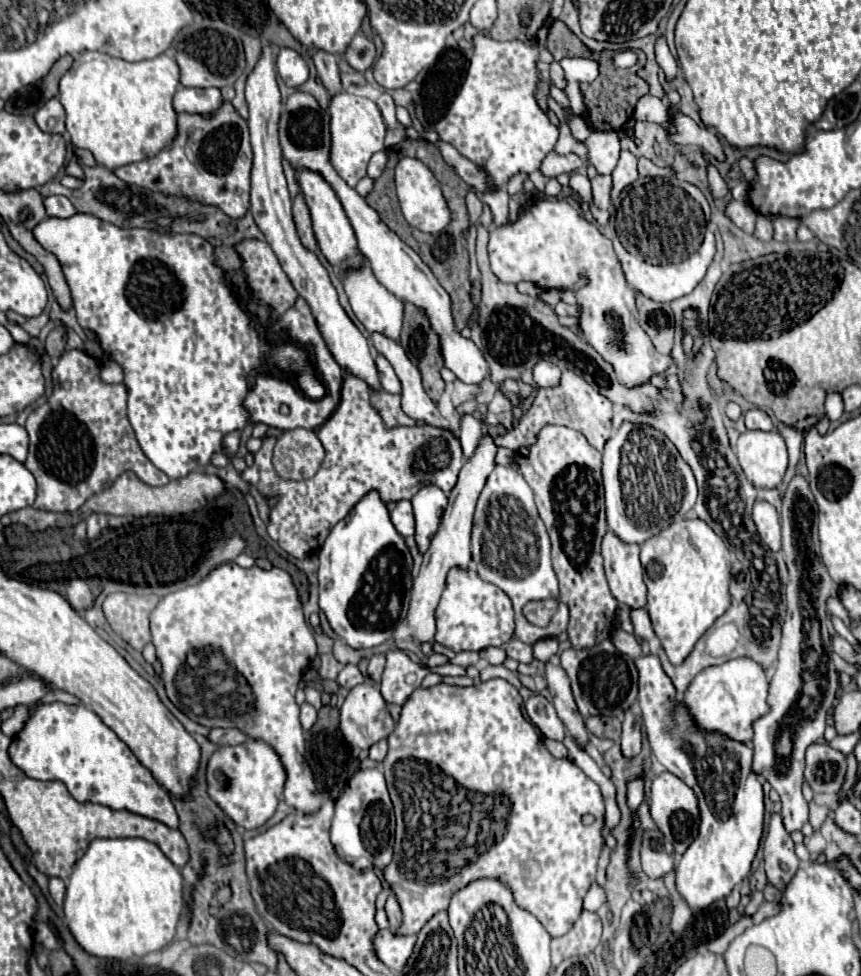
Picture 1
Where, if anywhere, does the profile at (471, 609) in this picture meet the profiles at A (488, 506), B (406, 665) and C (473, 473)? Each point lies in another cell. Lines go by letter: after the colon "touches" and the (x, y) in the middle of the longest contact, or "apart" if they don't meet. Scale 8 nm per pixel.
A: touches (504, 592)
B: apart
C: touches (442, 594)

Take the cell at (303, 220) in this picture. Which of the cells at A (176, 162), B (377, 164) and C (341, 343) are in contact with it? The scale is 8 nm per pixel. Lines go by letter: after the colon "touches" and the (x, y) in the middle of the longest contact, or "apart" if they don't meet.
A: apart
B: apart
C: touches (297, 232)

